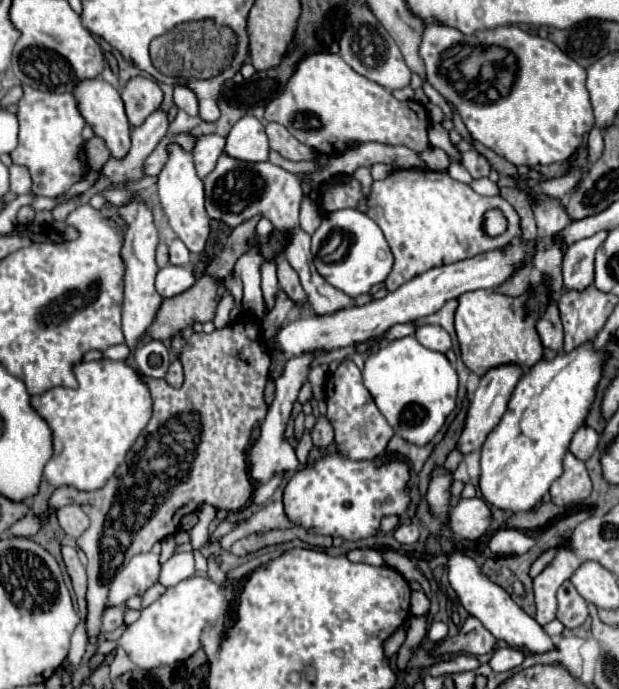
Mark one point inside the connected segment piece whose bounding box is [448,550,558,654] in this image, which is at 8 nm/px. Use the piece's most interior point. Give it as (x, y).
(492, 605)

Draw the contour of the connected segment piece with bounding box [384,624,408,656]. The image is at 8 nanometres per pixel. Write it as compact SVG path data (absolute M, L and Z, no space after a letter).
M404 624L404 626L400 626L400 628L388 638L388 642L384 644L386 656L392 656L392 654L396 654L396 652L400 650L400 646L402 646L402 642L404 642L404 638L406 638L406 632L408 632L408 626Z

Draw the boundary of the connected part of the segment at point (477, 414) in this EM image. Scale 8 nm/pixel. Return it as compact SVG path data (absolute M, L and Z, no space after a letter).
M506 364L506 366L498 366L488 370L478 384L478 390L472 396L470 408L466 412L466 420L464 420L464 430L458 438L458 450L462 454L468 454L472 450L480 450L480 446L484 444L484 438L490 434L490 430L496 426L496 422L500 422L506 406L508 406L508 398L512 396L512 390L516 388L516 382L520 380L522 370L516 364Z

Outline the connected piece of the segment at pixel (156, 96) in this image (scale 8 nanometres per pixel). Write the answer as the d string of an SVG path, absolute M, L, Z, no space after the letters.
M144 76L130 78L122 90L122 100L130 124L140 126L152 112L160 108L162 98L164 94L152 78L144 78Z

